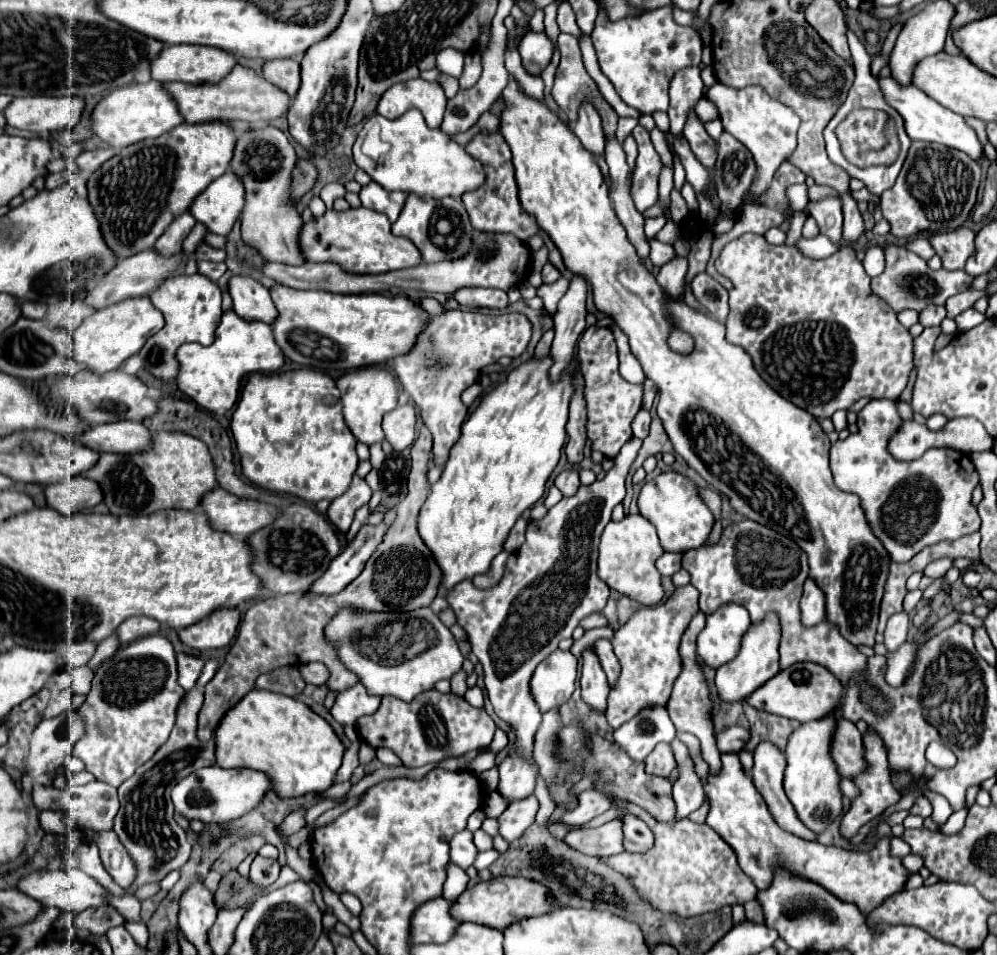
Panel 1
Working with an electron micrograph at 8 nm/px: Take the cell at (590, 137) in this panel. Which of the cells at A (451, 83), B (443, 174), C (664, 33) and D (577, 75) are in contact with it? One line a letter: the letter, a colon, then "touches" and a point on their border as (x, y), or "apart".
A: apart
B: apart
C: apart
D: touches (596, 111)

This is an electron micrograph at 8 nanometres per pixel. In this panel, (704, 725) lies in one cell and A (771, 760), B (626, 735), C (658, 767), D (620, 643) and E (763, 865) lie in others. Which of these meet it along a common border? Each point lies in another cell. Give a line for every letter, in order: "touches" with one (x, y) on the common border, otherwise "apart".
A: apart
B: touches (670, 718)
C: apart
D: touches (680, 658)
E: touches (720, 765)

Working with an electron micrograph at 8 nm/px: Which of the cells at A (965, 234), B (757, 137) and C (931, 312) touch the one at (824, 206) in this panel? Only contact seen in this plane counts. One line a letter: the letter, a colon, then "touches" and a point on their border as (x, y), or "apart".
A: apart
B: apart
C: apart

